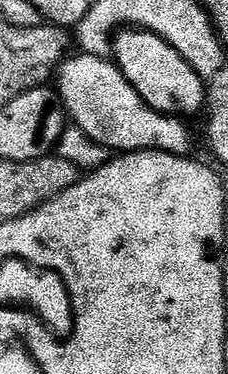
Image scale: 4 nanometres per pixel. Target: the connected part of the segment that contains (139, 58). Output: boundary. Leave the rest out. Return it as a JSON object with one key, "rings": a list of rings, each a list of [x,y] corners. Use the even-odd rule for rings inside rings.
{"rings":[[[125,28],[113,42],[115,65],[125,78],[140,94],[143,101],[162,111],[180,112],[182,115],[193,114],[207,102],[207,86],[201,75],[196,74],[158,34],[151,34],[140,28]],[[177,110],[182,110],[177,111]],[[185,113],[185,114],[184,114]]]}

